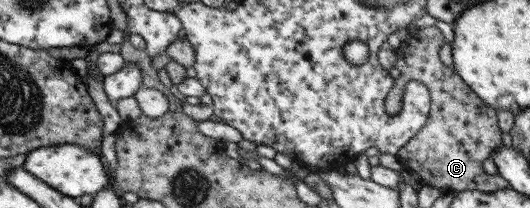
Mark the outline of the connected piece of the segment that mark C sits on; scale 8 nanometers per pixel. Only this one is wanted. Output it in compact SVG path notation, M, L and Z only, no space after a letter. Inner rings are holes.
M435 27L409 30L405 43L396 51L398 58L392 73L399 74L399 83L416 79L428 89L430 108L426 123L398 152L396 157L405 170L415 172L421 185L437 187L440 191L456 192L477 190L480 192L499 191L510 185L498 174L487 174L481 168L483 160L501 144L501 131L496 113L484 104L460 77L443 66L439 60L439 48L443 36ZM483 107L483 111L477 111Z

